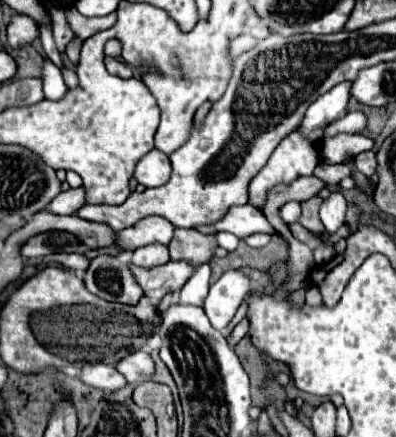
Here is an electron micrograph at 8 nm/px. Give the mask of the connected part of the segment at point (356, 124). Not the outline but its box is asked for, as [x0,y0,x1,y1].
[325,112,367,136]

